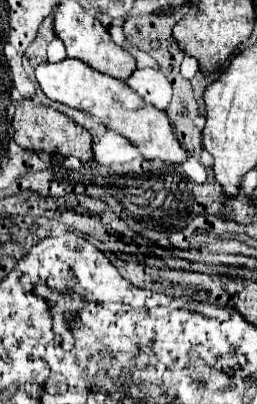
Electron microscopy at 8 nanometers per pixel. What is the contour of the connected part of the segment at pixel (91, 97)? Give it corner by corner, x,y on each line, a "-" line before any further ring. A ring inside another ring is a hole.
65,58
55,64
45,62
35,68
35,76
47,98
63,102
71,108
79,108
83,112
91,112
107,128
111,128
111,130
119,132
121,136
125,136
127,140
131,140
147,160
161,158
163,162
171,162
171,164
183,164
187,160
187,150
181,148
179,140
175,138
175,134
169,126
167,114
163,110
155,108
153,104
147,104
125,82
121,82
113,76
107,76
77,58

